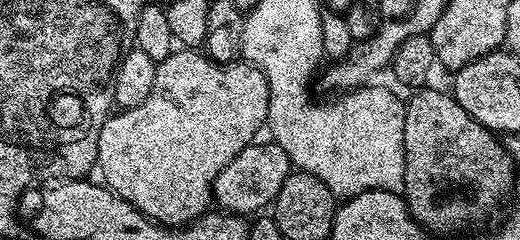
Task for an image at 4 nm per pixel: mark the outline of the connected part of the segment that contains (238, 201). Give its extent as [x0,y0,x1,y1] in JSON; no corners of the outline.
[212,142,294,217]

